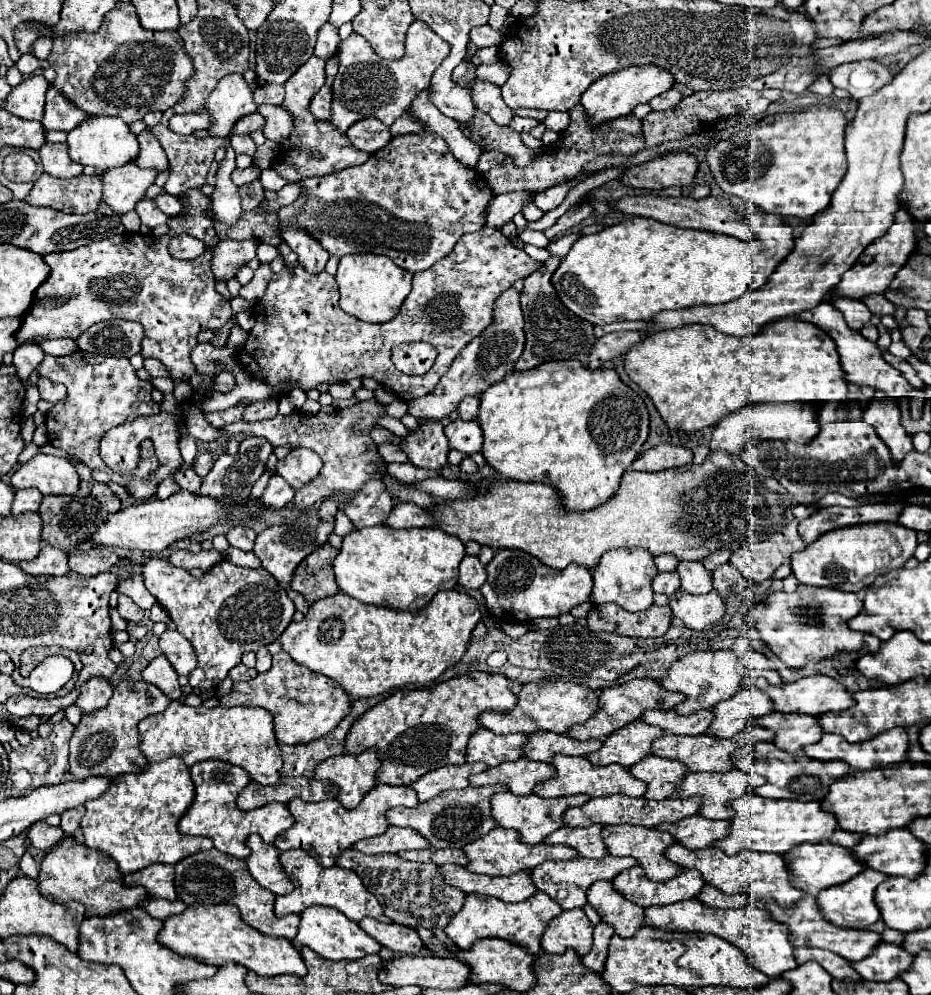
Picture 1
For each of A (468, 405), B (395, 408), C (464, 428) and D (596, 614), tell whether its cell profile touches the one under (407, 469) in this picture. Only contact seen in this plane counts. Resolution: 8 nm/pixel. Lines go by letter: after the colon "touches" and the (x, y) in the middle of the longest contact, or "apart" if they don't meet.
A: apart
B: apart
C: apart
D: apart

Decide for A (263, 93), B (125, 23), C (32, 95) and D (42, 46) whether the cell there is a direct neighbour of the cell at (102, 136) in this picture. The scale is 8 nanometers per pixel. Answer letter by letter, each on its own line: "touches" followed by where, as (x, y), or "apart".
A: apart
B: touches (110, 115)
C: apart
D: apart

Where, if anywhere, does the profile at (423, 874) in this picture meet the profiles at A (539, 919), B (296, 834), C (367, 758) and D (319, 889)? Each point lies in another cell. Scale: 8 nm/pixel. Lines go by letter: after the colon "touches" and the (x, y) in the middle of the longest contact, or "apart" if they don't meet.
A: touches (456, 913)
B: touches (340, 853)
C: apart
D: touches (366, 888)

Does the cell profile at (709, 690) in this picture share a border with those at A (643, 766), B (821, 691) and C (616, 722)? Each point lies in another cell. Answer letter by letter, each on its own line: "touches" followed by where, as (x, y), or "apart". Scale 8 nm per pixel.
A: apart
B: touches (775, 684)
C: touches (675, 691)

